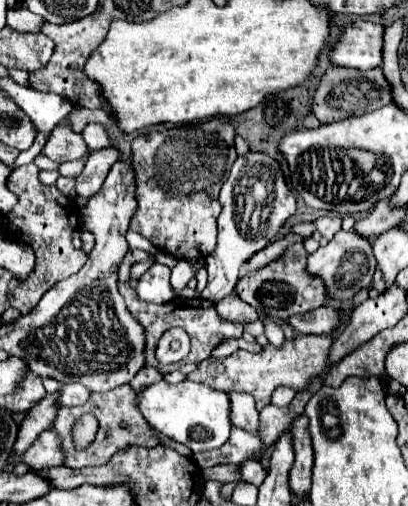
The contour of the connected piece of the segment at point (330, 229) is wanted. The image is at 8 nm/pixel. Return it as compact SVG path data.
M319 217L315 221L315 227L317 231L325 237L325 239L331 239L339 229L341 229L341 217Z

